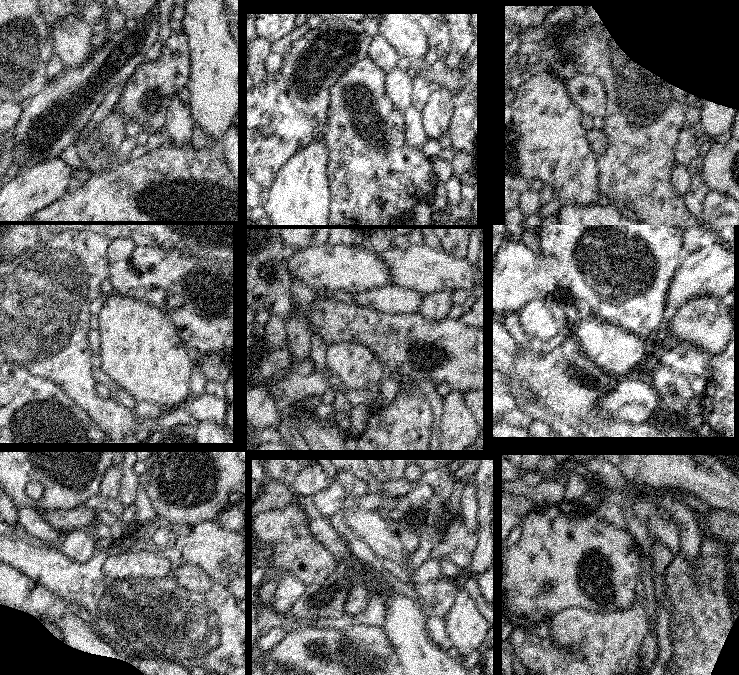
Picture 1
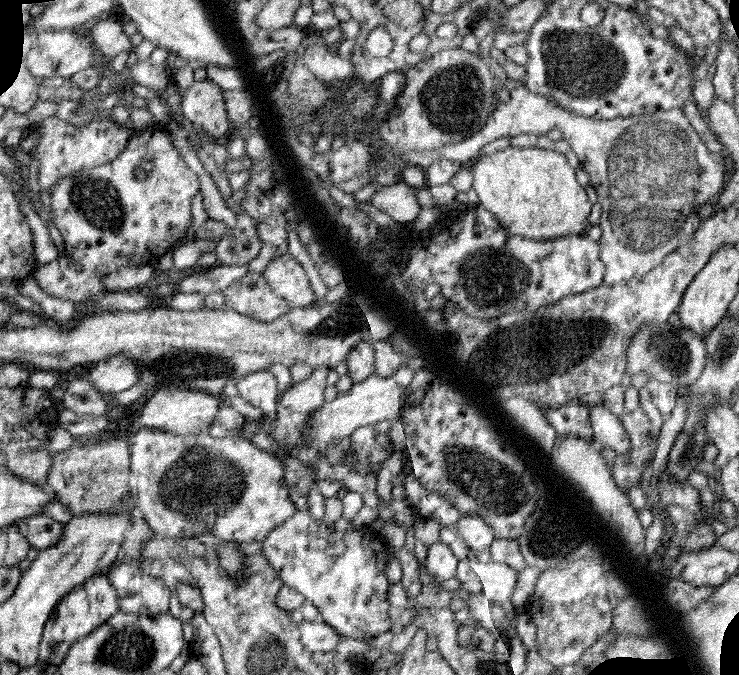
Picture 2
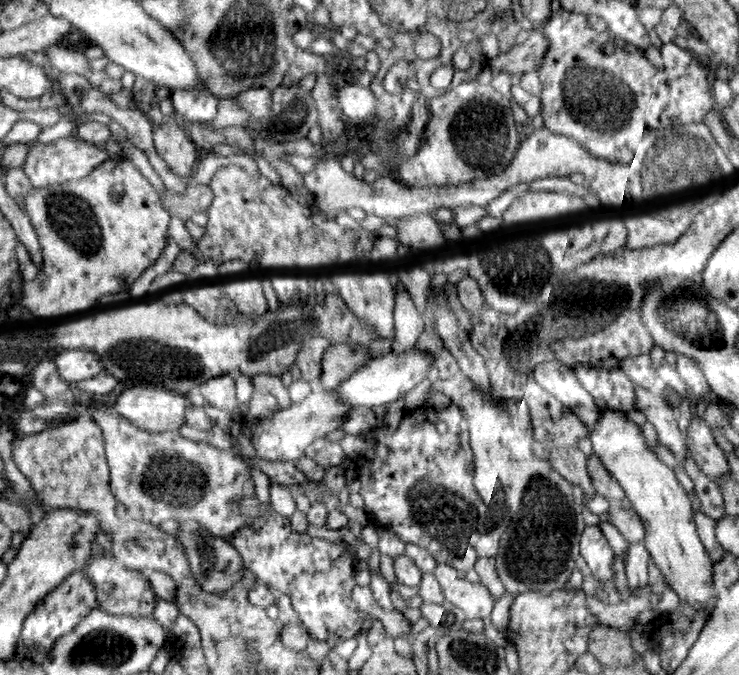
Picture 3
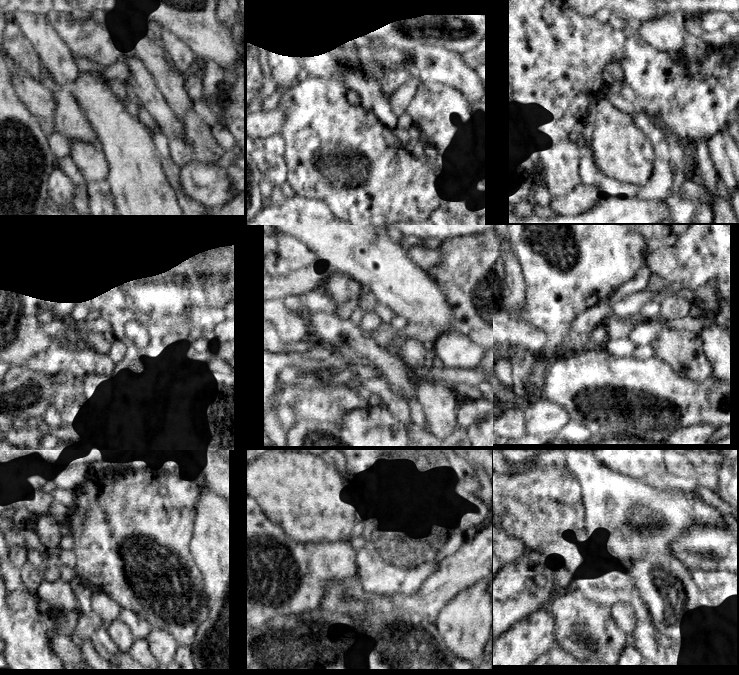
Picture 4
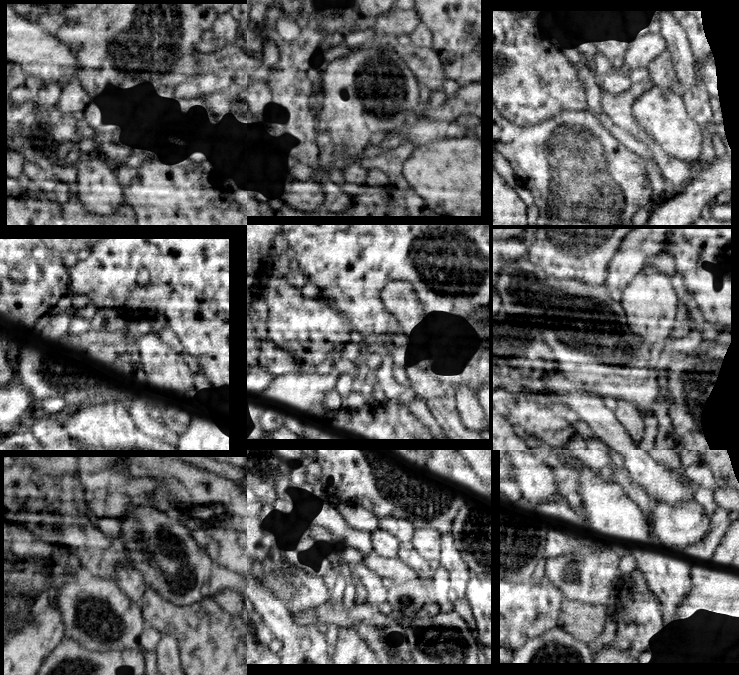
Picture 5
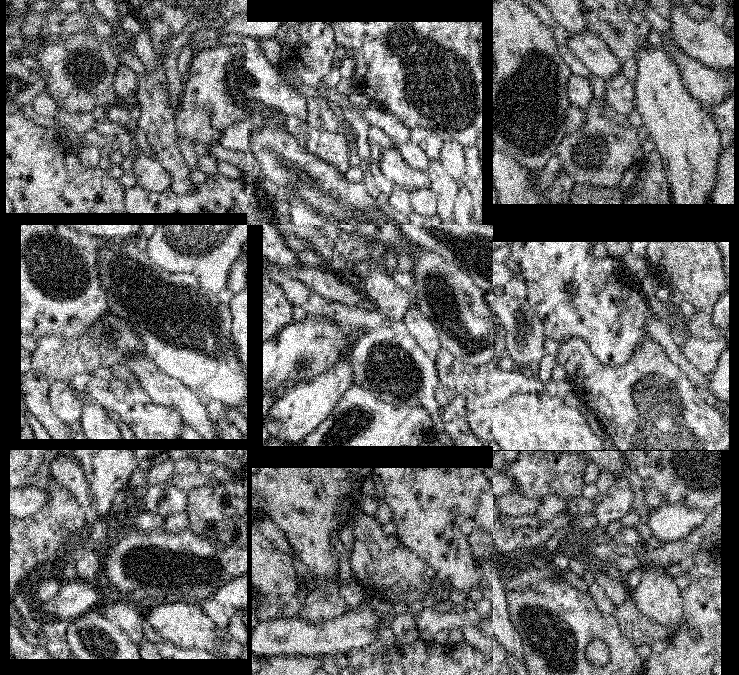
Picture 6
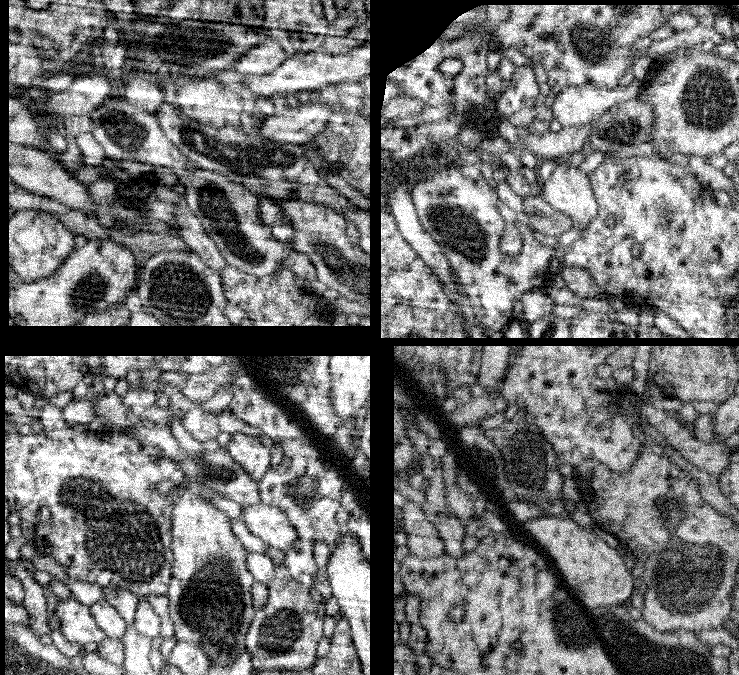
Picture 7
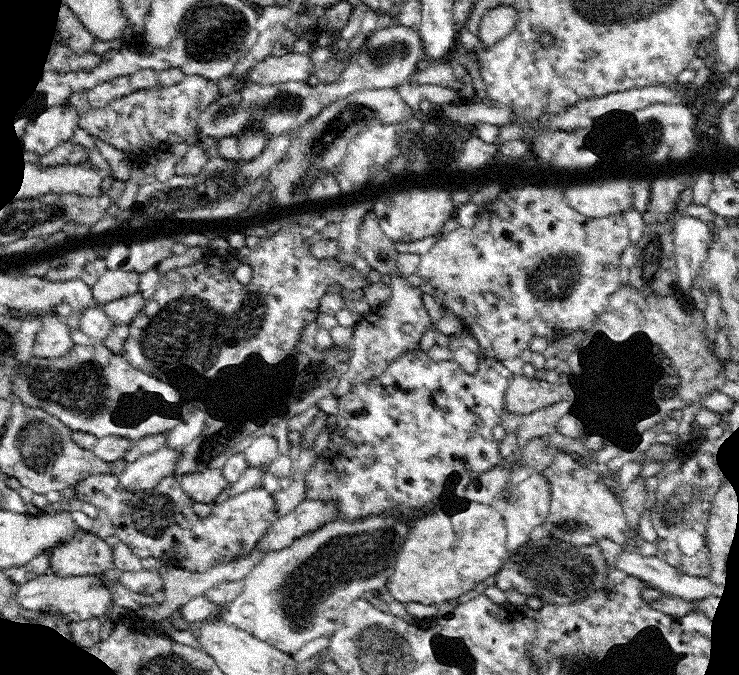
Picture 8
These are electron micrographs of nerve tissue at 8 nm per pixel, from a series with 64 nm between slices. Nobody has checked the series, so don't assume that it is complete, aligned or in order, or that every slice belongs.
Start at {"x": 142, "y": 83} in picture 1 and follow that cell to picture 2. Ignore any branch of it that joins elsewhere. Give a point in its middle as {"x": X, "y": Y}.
{"x": 628, "y": 470}

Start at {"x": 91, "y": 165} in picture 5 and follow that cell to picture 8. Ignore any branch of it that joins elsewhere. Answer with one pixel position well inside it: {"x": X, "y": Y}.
{"x": 610, "y": 194}

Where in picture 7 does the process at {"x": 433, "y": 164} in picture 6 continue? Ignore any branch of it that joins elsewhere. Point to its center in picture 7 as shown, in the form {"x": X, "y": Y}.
{"x": 137, "y": 649}

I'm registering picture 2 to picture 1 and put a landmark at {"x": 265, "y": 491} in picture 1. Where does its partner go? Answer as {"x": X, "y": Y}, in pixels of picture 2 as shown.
{"x": 381, "y": 130}

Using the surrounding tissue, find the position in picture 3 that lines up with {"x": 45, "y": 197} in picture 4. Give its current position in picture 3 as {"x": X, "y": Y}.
{"x": 578, "y": 558}

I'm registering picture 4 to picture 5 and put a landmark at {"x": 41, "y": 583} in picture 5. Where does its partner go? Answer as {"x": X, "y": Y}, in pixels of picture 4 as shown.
{"x": 533, "y": 594}

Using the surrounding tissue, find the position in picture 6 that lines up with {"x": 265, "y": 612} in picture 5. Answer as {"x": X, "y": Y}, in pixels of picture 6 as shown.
{"x": 288, "y": 197}

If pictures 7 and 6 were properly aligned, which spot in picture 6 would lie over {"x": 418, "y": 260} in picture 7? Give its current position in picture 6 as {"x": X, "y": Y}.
{"x": 506, "y": 658}

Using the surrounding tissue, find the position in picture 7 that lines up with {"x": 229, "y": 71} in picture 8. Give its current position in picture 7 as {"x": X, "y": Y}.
{"x": 208, "y": 266}

